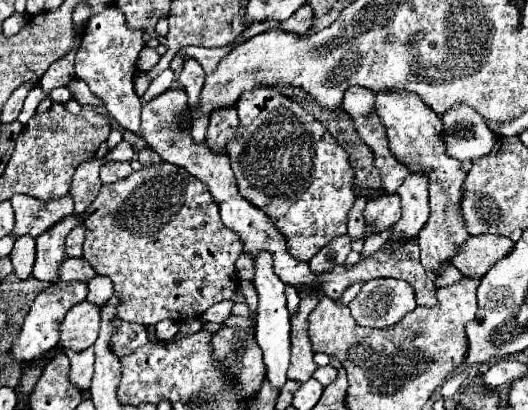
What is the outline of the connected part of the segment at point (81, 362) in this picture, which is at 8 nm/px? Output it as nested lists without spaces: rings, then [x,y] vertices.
[[[88,347],[84,349],[82,353],[76,353],[76,351],[64,351],[64,355],[70,357],[70,381],[86,391],[90,387],[90,381],[92,381],[92,375],[94,375],[94,349]]]

